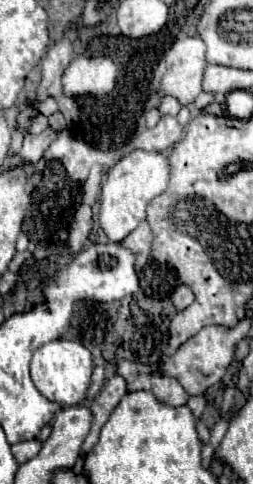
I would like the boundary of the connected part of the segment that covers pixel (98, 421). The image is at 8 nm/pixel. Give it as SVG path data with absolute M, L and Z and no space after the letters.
M112 376L104 388L100 390L98 398L94 400L94 404L90 406L90 410L94 412L94 422L92 422L92 430L84 440L82 446L82 454L88 454L92 450L92 446L98 442L100 436L100 428L104 426L104 422L108 420L108 416L112 414L112 410L118 406L118 402L122 400L122 396L126 394L126 380L122 376Z

